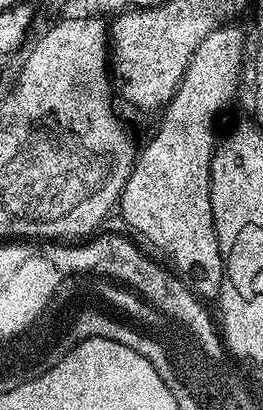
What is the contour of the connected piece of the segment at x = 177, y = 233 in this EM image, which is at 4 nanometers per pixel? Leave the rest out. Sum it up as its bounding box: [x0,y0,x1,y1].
[118,23,244,299]

